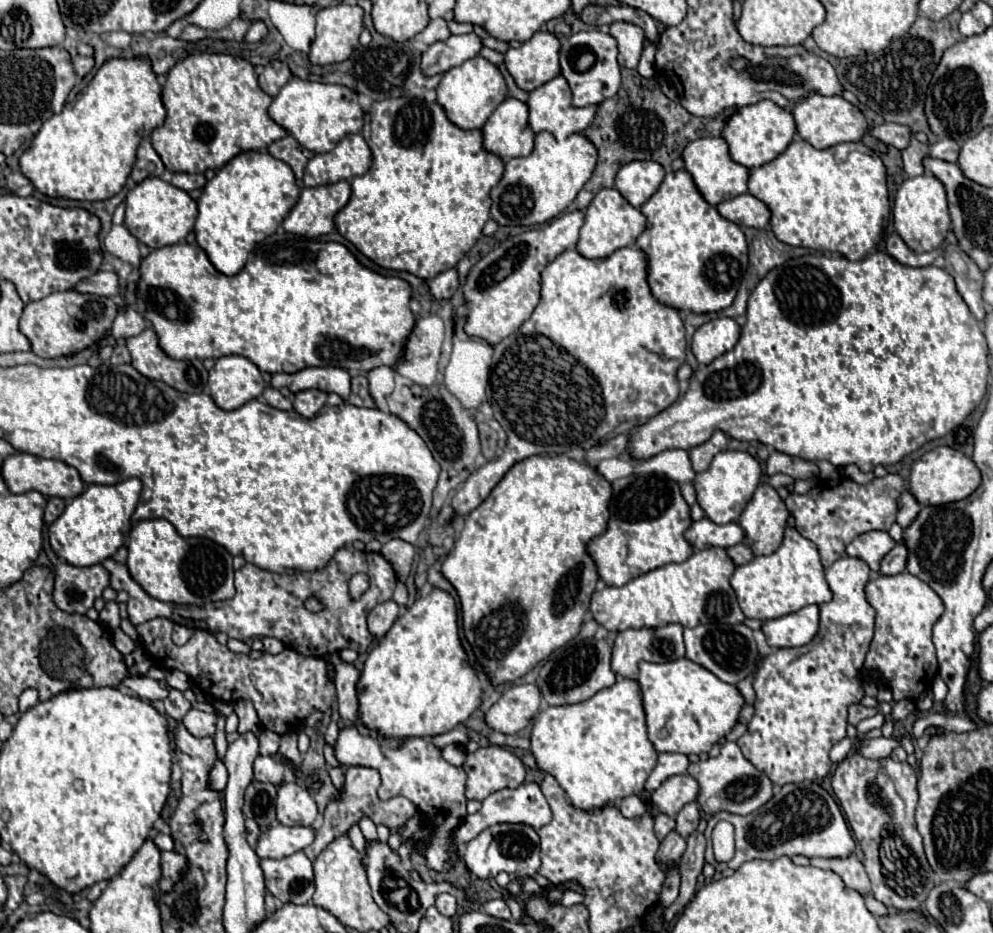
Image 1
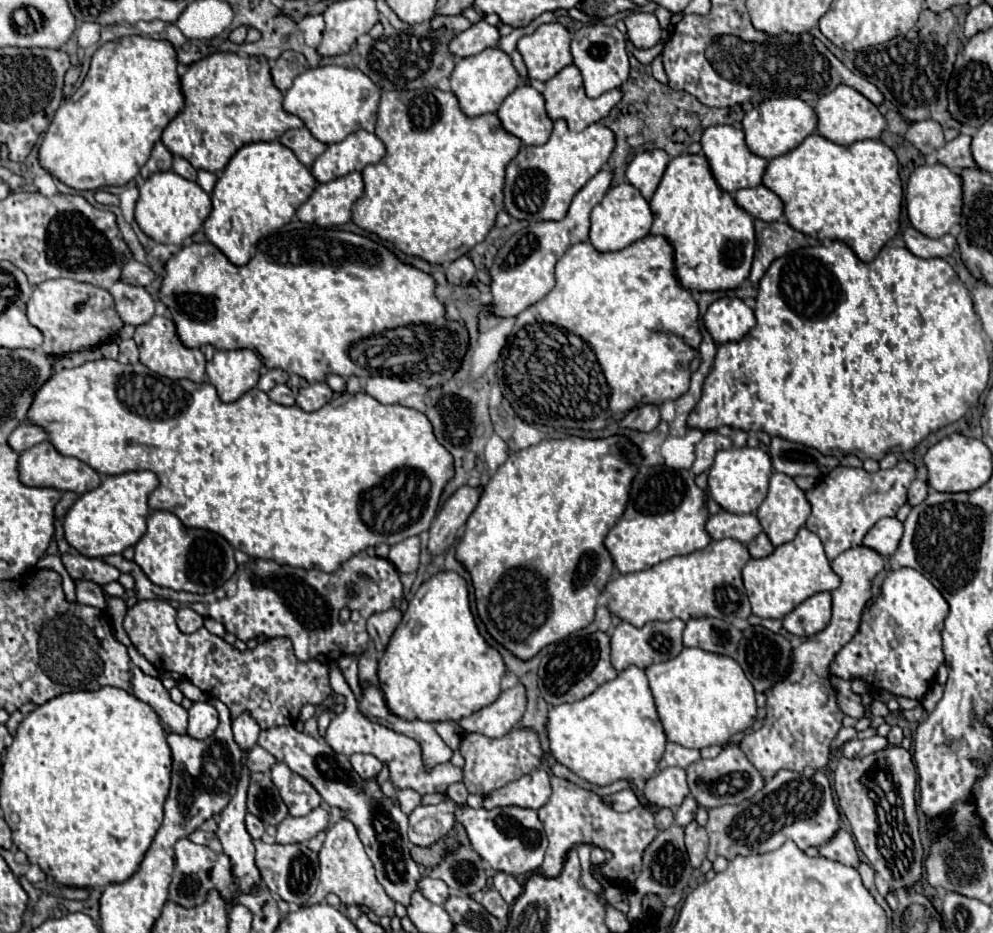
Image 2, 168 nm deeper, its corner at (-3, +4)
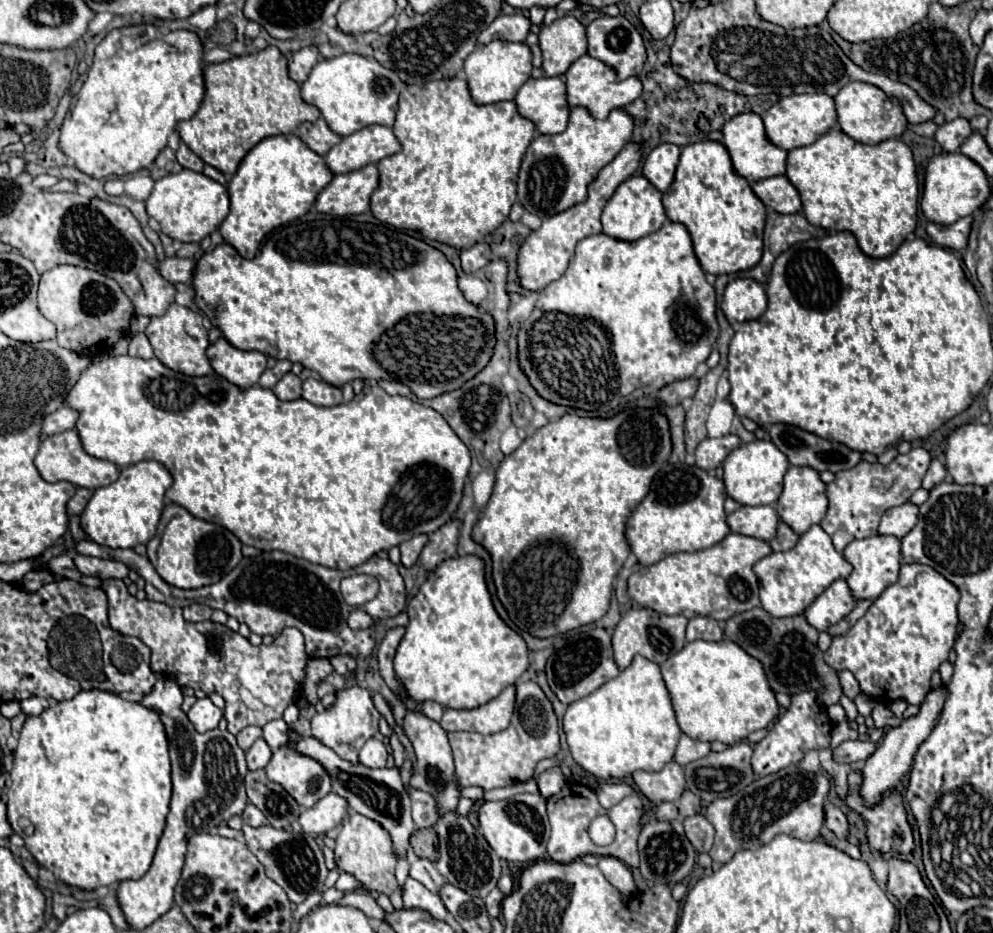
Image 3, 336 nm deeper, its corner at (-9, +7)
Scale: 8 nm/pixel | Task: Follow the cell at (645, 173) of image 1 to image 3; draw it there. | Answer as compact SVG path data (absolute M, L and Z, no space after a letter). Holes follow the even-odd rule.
M659 144L651 150L643 164L643 176L659 190L667 192L673 182L675 168L679 162L679 148L675 144Z

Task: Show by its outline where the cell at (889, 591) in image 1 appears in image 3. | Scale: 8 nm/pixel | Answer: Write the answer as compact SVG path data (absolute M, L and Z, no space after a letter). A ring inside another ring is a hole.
M903 564L899 580L881 592L855 626L833 638L823 658L835 670L853 672L861 692L875 702L903 698L921 704L931 690L931 676L953 648L959 624L957 602L959 590L931 566Z

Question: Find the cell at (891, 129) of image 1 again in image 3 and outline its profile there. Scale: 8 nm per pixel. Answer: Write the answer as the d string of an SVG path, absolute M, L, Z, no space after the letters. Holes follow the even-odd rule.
M957 118L957 120L951 120L951 122L945 122L943 126L937 128L935 132L935 140L941 144L941 148L945 152L957 152L959 150L959 144L971 136L973 130L969 126L967 120L963 118Z

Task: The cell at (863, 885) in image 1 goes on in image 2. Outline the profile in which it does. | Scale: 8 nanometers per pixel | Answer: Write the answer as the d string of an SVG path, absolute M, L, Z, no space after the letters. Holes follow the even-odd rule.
M839 829L825 845L819 847L819 851L823 857L839 861L843 865L855 867L859 863L859 855L857 855L857 847L853 843L853 837L845 829Z

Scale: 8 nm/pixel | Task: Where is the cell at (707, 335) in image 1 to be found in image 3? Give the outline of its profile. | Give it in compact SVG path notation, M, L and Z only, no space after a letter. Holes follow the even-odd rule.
M737 278L727 284L721 310L731 326L747 320L757 320L765 312L765 308L767 308L765 290L755 280Z

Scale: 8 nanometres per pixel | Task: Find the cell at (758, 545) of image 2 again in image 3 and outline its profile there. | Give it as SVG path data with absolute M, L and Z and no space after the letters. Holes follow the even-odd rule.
M781 522L779 528L777 528L777 536L769 540L769 546L771 546L773 552L787 552L787 550L791 550L795 546L797 538L799 536L787 524Z

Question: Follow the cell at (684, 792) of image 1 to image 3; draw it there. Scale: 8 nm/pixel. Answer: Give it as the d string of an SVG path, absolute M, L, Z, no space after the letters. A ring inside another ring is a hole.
M669 762L659 772L633 772L637 788L655 804L677 802L685 792L683 768L677 762Z

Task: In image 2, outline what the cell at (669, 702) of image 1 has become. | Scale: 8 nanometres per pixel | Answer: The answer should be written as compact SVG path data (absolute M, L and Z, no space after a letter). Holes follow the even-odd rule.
M685 647L675 659L647 667L645 673L667 739L673 743L693 749L725 745L735 733L743 733L755 723L755 689L739 663L727 655Z

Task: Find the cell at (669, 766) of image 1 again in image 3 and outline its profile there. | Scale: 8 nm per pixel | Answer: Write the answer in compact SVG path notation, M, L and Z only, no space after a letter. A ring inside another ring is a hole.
M681 734L681 740L679 740L679 744L677 744L677 750L675 750L675 758L673 758L673 760L675 760L677 764L685 766L685 764L689 764L689 762L695 762L695 760L707 756L709 752L711 752L711 746L709 746L707 742L693 740L693 738Z

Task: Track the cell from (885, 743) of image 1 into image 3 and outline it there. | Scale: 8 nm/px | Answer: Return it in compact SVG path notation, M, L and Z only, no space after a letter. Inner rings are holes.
M847 740L841 746L837 746L833 750L833 758L837 762L843 764L855 764L855 762L863 762L867 760L873 752L875 752L875 744L873 742L861 742L861 740Z

